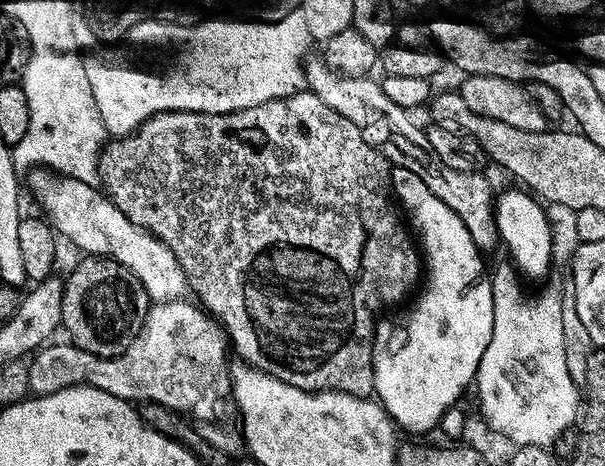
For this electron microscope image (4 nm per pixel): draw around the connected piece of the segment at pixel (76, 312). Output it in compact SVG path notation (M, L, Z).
M89 254L83 255L81 258L83 260L71 270L70 276L68 275L61 327L70 331L69 339L77 347L82 347L101 357L118 356L132 344L140 333L139 325L143 323L143 317L152 304L150 295L144 290L144 286L136 278L136 274L132 274L120 262L110 260L106 256Z

